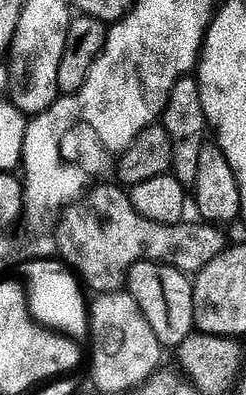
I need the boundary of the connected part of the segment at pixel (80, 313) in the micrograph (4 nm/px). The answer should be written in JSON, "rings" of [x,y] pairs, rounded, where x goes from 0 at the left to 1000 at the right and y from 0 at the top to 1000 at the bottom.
{"rings":[[[150,653],[102,673],[93,722],[118,747],[118,787],[134,792],[150,815],[199,835],[260,846],[268,856],[293,856],[305,866],[341,868],[366,853],[366,767],[354,754],[346,765],[350,737],[325,701],[301,694],[260,661],[215,653]]]}

